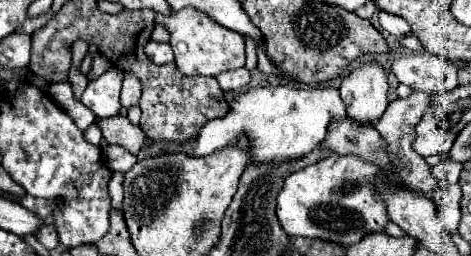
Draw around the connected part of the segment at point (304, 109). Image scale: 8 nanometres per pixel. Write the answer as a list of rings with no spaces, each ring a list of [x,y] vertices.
[[[252,88],[234,98],[226,118],[206,122],[192,140],[178,144],[188,156],[208,156],[214,150],[224,148],[224,144],[232,144],[238,134],[248,132],[252,142],[252,162],[280,162],[308,154],[328,136],[332,122],[342,122],[346,118],[346,106],[338,88]]]

